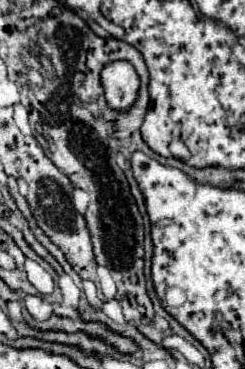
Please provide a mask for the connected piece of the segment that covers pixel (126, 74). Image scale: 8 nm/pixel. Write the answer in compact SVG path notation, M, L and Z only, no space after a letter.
M115 61L101 71L104 95L112 109L126 109L136 99L138 75L127 61Z

